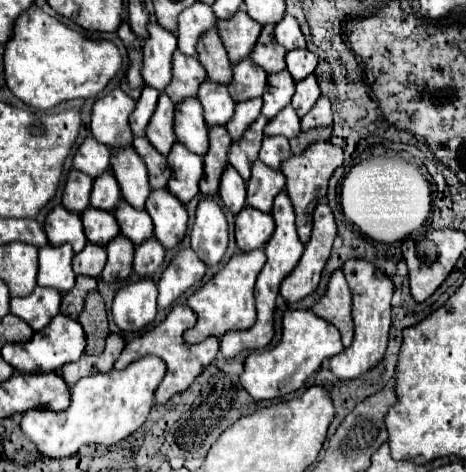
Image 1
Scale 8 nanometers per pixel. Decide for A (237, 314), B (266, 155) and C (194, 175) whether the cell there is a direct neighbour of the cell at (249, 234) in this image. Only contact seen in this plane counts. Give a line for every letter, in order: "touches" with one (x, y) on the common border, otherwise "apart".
A: touches (251, 251)
B: apart
C: apart

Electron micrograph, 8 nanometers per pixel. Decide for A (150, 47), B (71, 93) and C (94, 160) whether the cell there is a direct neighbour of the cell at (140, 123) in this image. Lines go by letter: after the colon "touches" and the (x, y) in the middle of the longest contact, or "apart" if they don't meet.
A: touches (153, 88)
B: apart
C: apart

